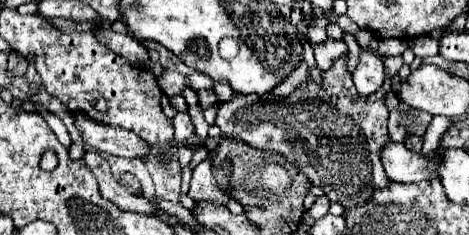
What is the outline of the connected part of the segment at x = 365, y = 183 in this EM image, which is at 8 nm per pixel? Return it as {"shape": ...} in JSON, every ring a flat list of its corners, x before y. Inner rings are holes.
{"shape":[[348,54,334,60,330,72,322,72,322,84,316,84,308,72,308,78,284,100,268,100,264,96,240,96,236,94,232,100,222,102,218,108,216,124,220,126,222,134,228,138,244,140,252,148,258,150,270,150,282,154,290,164,294,164,306,178,324,190,324,194,332,200,344,206,344,210,360,208,360,204,366,204,370,200,370,194,376,188,386,188,392,184,384,172,380,152,390,142,386,122,388,122,388,108,386,108,386,94,392,88,392,78,402,68,402,56,382,56,384,60,384,74,386,80,380,88,380,92,370,94,368,98,362,98,356,94,356,88,352,84,352,74,346,66]]}

